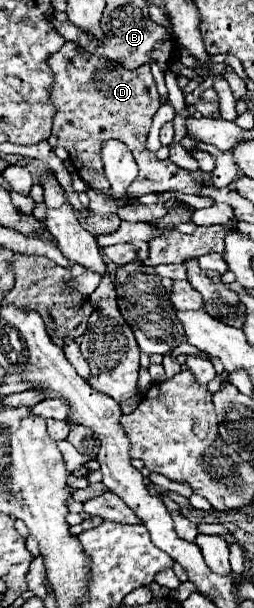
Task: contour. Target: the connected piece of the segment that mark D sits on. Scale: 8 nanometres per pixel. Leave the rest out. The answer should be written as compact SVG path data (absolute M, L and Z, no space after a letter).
M66 42L58 54L50 56L50 68L54 72L52 102L58 110L54 116L50 146L64 146L70 154L70 160L80 174L80 178L98 192L108 190L108 180L104 176L102 164L102 146L108 140L124 142L138 164L138 178L130 184L132 196L142 194L162 194L162 192L182 192L182 194L200 194L204 182L192 178L184 168L178 168L170 160L158 160L146 148L146 140L152 128L152 118L160 108L160 94L150 72L150 64L136 70L124 68L120 62L108 58L98 58L78 48L74 42Z

